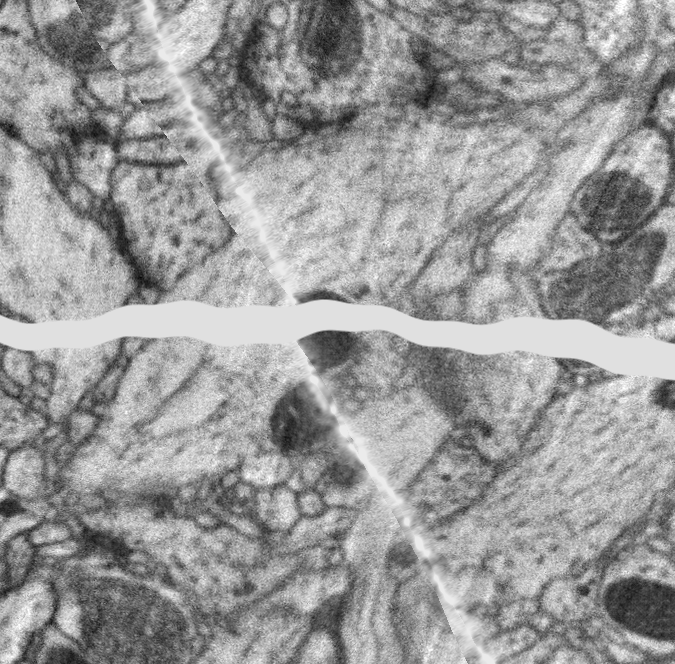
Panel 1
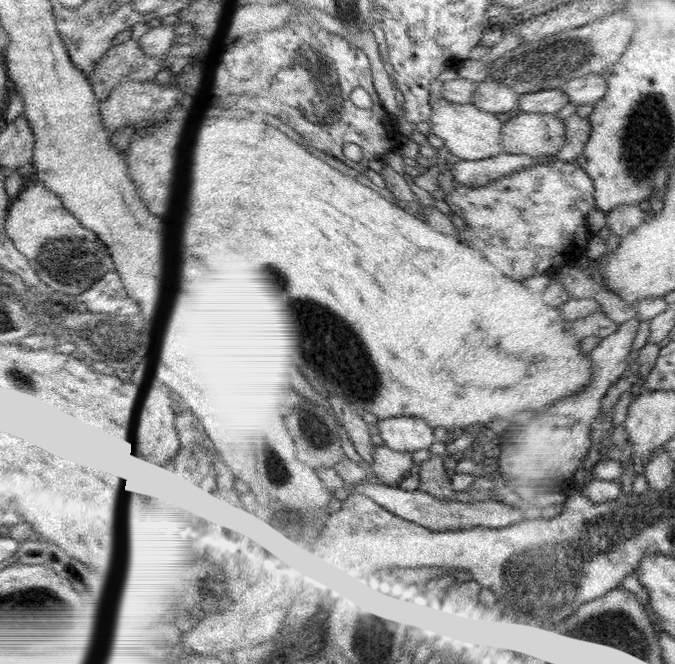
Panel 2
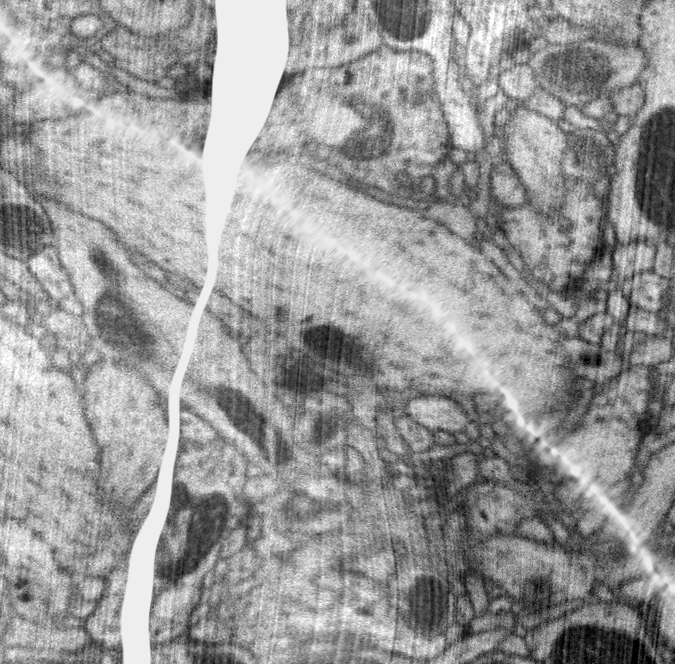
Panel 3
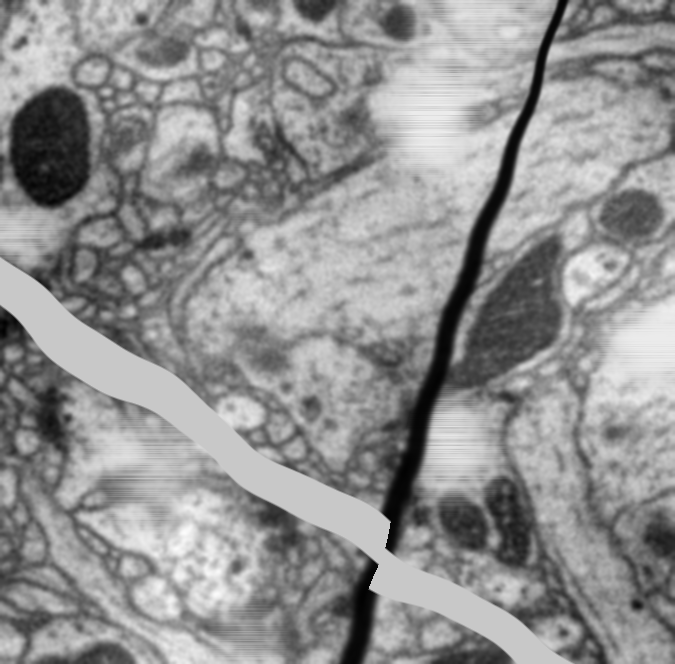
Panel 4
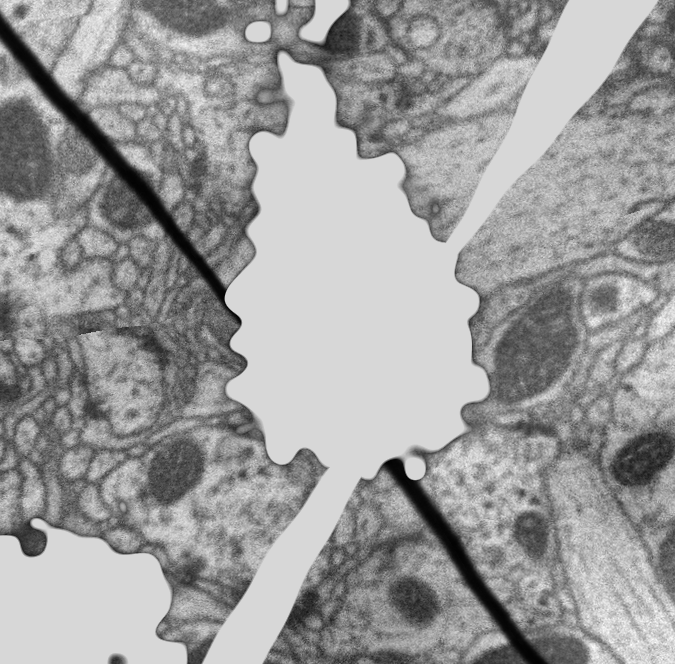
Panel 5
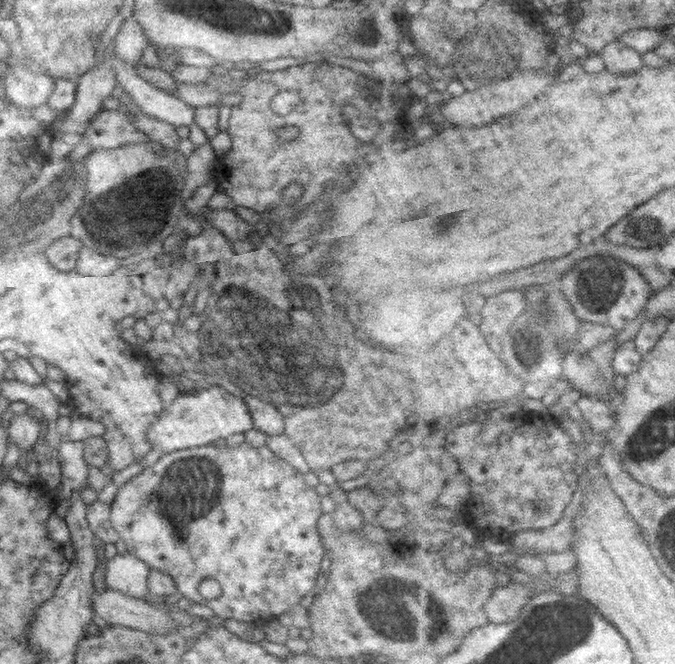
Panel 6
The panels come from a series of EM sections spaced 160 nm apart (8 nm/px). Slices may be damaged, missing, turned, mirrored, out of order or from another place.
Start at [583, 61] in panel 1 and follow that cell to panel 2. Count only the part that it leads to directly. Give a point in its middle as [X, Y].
[119, 65]

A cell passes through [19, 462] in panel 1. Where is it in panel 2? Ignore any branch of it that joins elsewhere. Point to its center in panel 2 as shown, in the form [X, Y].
[655, 414]

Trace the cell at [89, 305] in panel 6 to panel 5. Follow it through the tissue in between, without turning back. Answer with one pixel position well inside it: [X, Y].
[13, 123]

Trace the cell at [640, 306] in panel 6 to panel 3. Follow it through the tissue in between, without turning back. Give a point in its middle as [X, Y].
[43, 266]

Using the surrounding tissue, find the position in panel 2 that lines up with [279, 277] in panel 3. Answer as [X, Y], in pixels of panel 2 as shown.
[271, 236]

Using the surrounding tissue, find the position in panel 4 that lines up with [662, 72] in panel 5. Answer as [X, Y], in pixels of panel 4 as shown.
[662, 17]

